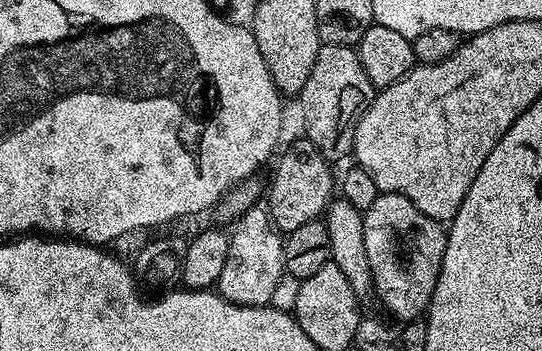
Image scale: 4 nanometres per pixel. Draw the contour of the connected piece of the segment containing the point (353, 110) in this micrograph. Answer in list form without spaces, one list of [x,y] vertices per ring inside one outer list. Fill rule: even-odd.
[[[320,44],[313,71],[309,71],[301,94],[303,121],[307,124],[306,140],[312,141],[328,159],[343,157],[346,153],[348,156],[355,148],[357,123],[375,100],[376,92],[352,46]]]

